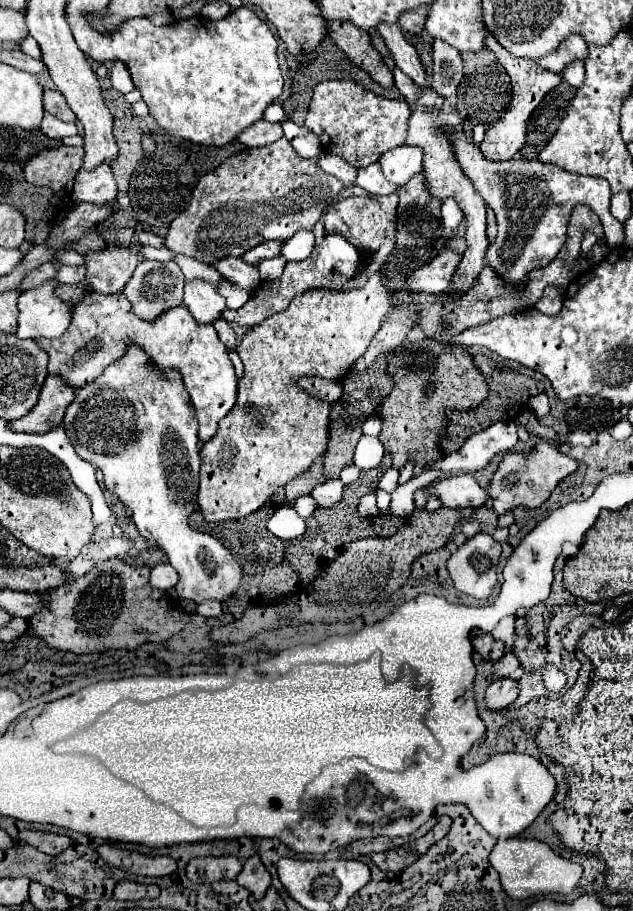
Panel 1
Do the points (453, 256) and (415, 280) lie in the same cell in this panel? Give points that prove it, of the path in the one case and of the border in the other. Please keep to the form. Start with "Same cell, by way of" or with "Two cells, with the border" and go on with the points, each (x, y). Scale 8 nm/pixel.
Same cell, by way of (449, 256)

